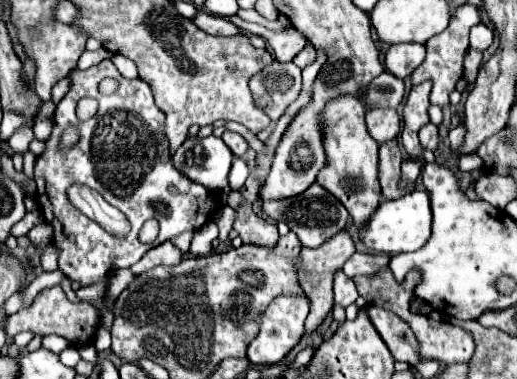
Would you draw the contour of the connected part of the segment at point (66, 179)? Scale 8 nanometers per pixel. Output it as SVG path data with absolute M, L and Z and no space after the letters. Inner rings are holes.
M105 59L87 71L73 71L69 77L73 85L57 105L55 127L49 141L45 141L47 149L35 161L35 201L45 217L45 223L53 227L53 245L59 251L59 269L81 287L95 285L99 281L105 283L103 305L97 307L101 323L103 313L113 311L115 305L115 301L109 301L109 275L137 263L153 245L157 247L183 231L201 229L207 223L209 213L213 213L219 203L209 191L205 191L203 185L181 177L181 173L173 169L167 147L169 143L165 141L163 133L165 115L157 109L151 87L145 81L121 77L111 59ZM105 77L119 81L119 89L113 95L99 93L99 83ZM81 97L95 97L99 101L99 111L87 121L79 121L75 115L75 107ZM69 125L79 129L81 139L73 145L73 149L63 151L59 149L59 141L63 129ZM73 183L89 185L101 193L107 203L123 211L133 225L129 235L113 237L95 221L85 217L77 207L73 207L65 195L67 187ZM147 219L159 221L159 235L151 245L143 245L137 239L137 233Z

